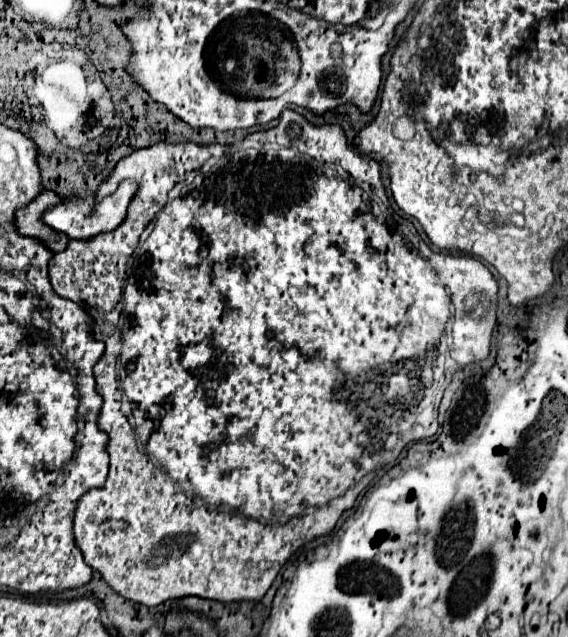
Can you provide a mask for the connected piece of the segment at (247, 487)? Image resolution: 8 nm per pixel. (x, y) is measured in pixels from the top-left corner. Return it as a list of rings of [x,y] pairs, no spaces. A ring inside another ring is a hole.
[[[293,113],[293,119],[291,119],[291,125],[289,125],[289,121],[287,121],[287,123],[285,123],[285,125],[287,125],[287,129],[285,129],[285,133],[283,133],[283,135],[285,135],[285,143],[291,143],[291,144],[292,144],[292,143],[293,143],[293,145],[297,145],[297,149],[299,149],[299,151],[301,151],[301,153],[299,153],[299,151],[297,151],[297,149],[295,149],[295,147],[281,147],[281,145],[277,145],[277,143],[275,143],[275,133],[277,133],[277,129],[269,129],[269,131],[259,131],[259,133],[251,133],[251,135],[247,135],[247,137],[245,137],[245,139],[243,139],[243,141],[239,141],[239,143],[235,143],[235,145],[229,145],[229,147],[223,147],[223,149],[219,149],[219,151],[217,151],[217,153],[215,153],[215,155],[213,155],[213,147],[203,147],[203,145],[195,145],[195,143],[181,143],[181,145],[169,145],[169,143],[157,143],[157,145],[151,145],[151,147],[145,147],[145,149],[137,149],[137,151],[133,151],[133,153],[131,153],[131,155],[127,155],[127,157],[123,157],[123,159],[121,159],[121,161],[119,161],[119,163],[117,163],[117,167],[115,167],[115,171],[113,171],[113,175],[111,175],[111,177],[109,177],[109,179],[107,179],[107,181],[105,181],[105,183],[101,183],[101,185],[99,185],[99,189],[97,189],[97,193],[99,193],[99,199],[101,199],[101,197],[107,197],[107,195],[111,195],[111,193],[113,193],[113,191],[115,191],[115,189],[117,189],[117,185],[119,185],[119,181],[123,181],[123,179],[135,179],[135,181],[137,181],[137,183],[139,183],[139,189],[137,189],[137,195],[135,195],[135,199],[133,199],[133,201],[131,201],[131,205],[129,205],[129,215],[127,215],[127,219],[125,219],[125,221],[123,221],[123,223],[121,223],[121,225],[119,225],[119,227],[117,227],[117,229],[115,229],[115,231],[111,231],[111,233],[101,233],[101,235],[97,235],[97,237],[93,237],[93,239],[89,239],[89,241],[69,241],[69,243],[67,243],[67,249],[65,249],[65,251],[61,251],[61,253],[57,253],[57,255],[53,255],[53,261],[51,261],[51,265],[49,265],[49,281],[51,281],[51,287],[53,287],[53,289],[55,289],[55,293],[57,293],[57,295],[59,295],[59,297],[63,297],[63,299],[69,299],[69,301],[75,301],[75,303],[79,303],[79,305],[81,305],[81,307],[83,307],[83,309],[85,309],[85,311],[87,311],[87,313],[89,313],[89,315],[91,315],[91,319],[93,319],[93,323],[95,323],[95,325],[93,325],[93,337],[95,337],[95,339],[101,339],[101,341],[103,341],[103,343],[105,343],[105,353],[103,353],[103,357],[101,357],[101,359],[99,359],[99,361],[97,361],[97,365],[95,365],[95,367],[93,367],[93,373],[95,373],[95,387],[97,387],[97,393],[99,393],[99,395],[101,395],[101,397],[103,397],[103,407],[101,407],[101,411],[99,411],[99,419],[97,419],[97,425],[99,425],[99,429],[101,429],[101,431],[105,431],[105,433],[107,433],[107,435],[109,435],[109,441],[111,441],[111,447],[107,447],[107,453],[109,453],[109,457],[111,457],[111,467],[109,467],[109,475],[107,475],[107,481],[105,481],[105,485],[103,485],[103,489],[93,489],[93,491],[89,491],[89,493],[87,493],[87,495],[83,495],[83,497],[79,497],[79,501],[77,501],[77,507],[75,507],[75,515],[73,515],[73,535],[75,535],[75,545],[77,545],[77,547],[79,547],[79,549],[81,549],[81,551],[83,551],[83,559],[85,559],[85,561],[87,561],[87,563],[89,563],[89,567],[91,567],[91,569],[93,569],[93,571],[97,571],[97,573],[99,573],[99,575],[101,575],[101,577],[103,577],[103,581],[105,581],[105,583],[107,583],[107,585],[109,585],[109,587],[111,587],[111,589],[115,589],[115,593],[119,593],[119,595],[121,595],[121,597],[125,597],[125,599],[129,599],[129,601],[133,601],[133,603],[139,603],[139,605],[145,605],[145,607],[157,607],[157,605],[161,605],[161,603],[165,603],[165,601],[167,601],[167,599],[179,599],[179,597],[187,597],[187,595],[195,595],[195,597],[201,597],[201,599],[213,599],[213,601],[223,601],[223,603],[231,603],[231,601],[243,601],[243,599],[251,599],[251,601],[257,601],[257,599],[261,599],[261,597],[263,597],[263,595],[265,595],[265,593],[267,593],[267,589],[269,589],[269,587],[271,587],[271,583],[273,583],[273,579],[275,579],[275,577],[277,577],[277,573],[279,573],[279,569],[281,569],[281,567],[283,567],[283,565],[285,565],[285,563],[287,563],[287,559],[289,559],[289,557],[291,557],[291,555],[293,555],[293,553],[295,553],[295,551],[297,551],[297,549],[299,549],[299,547],[301,547],[301,545],[305,545],[305,543],[307,543],[307,541],[311,541],[311,539],[315,539],[315,537],[317,537],[317,535],[325,535],[325,533],[329,533],[329,531],[331,531],[331,529],[333,529],[333,527],[335,527],[335,523],[337,523],[337,519],[339,519],[339,517],[341,517],[341,513],[343,513],[343,511],[345,511],[345,509],[351,509],[351,507],[353,507],[353,503],[355,503],[355,497],[357,497],[357,493],[359,493],[359,491],[353,491],[353,485],[351,485],[351,483],[349,483],[349,481],[355,481],[355,479],[357,479],[357,473],[359,473],[359,465],[357,465],[357,463],[359,463],[359,459],[361,459],[361,455],[363,455],[363,451],[365,451],[365,447],[367,447],[367,445],[369,445],[369,441],[371,441],[371,439],[379,439],[379,441],[391,441],[391,443],[387,443],[387,447],[383,447],[383,449],[385,449],[385,451],[387,451],[387,453],[389,453],[389,449],[391,449],[391,447],[393,447],[393,445],[395,445],[395,443],[397,443],[397,439],[399,439],[399,435],[403,435],[403,433],[405,433],[405,431],[409,431],[409,429],[411,429],[411,427],[413,427],[413,425],[415,425],[415,419],[417,419],[417,415],[419,415],[419,413],[421,413],[421,411],[423,411],[423,409],[425,409],[425,407],[427,407],[427,405],[431,405],[431,399],[429,399],[429,397],[431,397],[431,395],[433,395],[433,393],[435,393],[435,389],[437,389],[437,387],[439,387],[439,385],[441,385],[441,379],[443,379],[443,363],[445,363],[445,361],[443,361],[443,357],[441,357],[441,341],[443,341],[443,337],[445,337],[445,329],[447,329],[447,323],[449,323],[449,317],[451,317],[451,303],[453,303],[453,327],[451,327],[451,335],[452,335],[452,338],[453,338],[453,349],[451,349],[451,359],[453,359],[453,361],[455,361],[455,363],[459,363],[459,365],[469,365],[469,363],[473,363],[473,361],[483,361],[483,359],[487,359],[487,355],[489,355],[489,347],[491,347],[491,333],[493,333],[493,327],[495,327],[495,313],[497,313],[497,281],[495,281],[495,279],[493,279],[493,275],[491,275],[491,273],[489,273],[489,269],[487,269],[487,267],[485,267],[485,265],[483,265],[483,263],[481,263],[481,261],[477,261],[477,259],[473,259],[473,257],[465,257],[465,256],[469,256],[469,255],[467,255],[467,254],[465,254],[465,255],[463,255],[463,253],[455,253],[455,255],[443,255],[443,253],[439,253],[439,261],[437,261],[437,263],[439,263],[439,265],[435,265],[435,269],[433,269],[433,267],[431,267],[431,265],[429,265],[429,261],[427,261],[427,259],[425,259],[425,257],[421,257],[421,255],[419,255],[419,251],[417,251],[417,249],[413,249],[413,247],[411,247],[411,243],[409,243],[409,241],[407,241],[407,239],[405,239],[405,237],[403,237],[403,235],[401,235],[401,231],[399,231],[399,229],[397,229],[397,223],[395,223],[395,221],[393,221],[393,217],[391,217],[391,211],[389,211],[389,213],[387,213],[387,211],[385,211],[385,207],[383,207],[383,199],[381,199],[381,197],[379,197],[379,196],[381,196],[381,195],[380,195],[380,194],[381,194],[381,193],[383,193],[383,192],[384,192],[384,193],[385,193],[385,199],[389,199],[389,197],[387,197],[387,191],[385,191],[385,185],[383,185],[383,177],[381,177],[381,165],[379,165],[379,163],[377,163],[377,161],[373,161],[373,159],[371,159],[371,157],[367,157],[367,155],[361,155],[361,153],[359,153],[359,151],[355,151],[355,149],[353,149],[353,145],[351,145],[351,143],[349,143],[349,141],[347,141],[347,135],[345,135],[345,131],[343,131],[343,129],[341,129],[341,127],[339,127],[339,125],[323,125],[323,127],[311,127],[311,125],[309,125],[309,123],[307,123],[307,121],[305,121],[305,119],[303,119],[303,117],[301,117],[301,115],[295,115],[295,113]],[[177,185],[181,185],[181,193],[179,193],[179,197],[175,197],[175,199],[171,199],[171,197],[169,197],[169,193],[171,193],[171,189],[173,189],[173,187],[177,187]],[[331,287],[337,287],[337,289],[341,289],[341,291],[335,291],[335,293],[337,293],[337,295],[335,295],[335,293],[331,293]],[[121,311],[123,311],[123,317],[125,317],[125,321],[123,321],[123,347],[121,347],[121,327],[119,327],[119,319],[121,319]],[[119,351],[121,351],[121,369],[119,369],[119,373],[121,373],[121,383],[119,383],[119,385],[121,385],[121,389],[123,389],[123,393],[125,393],[125,395],[127,395],[127,399],[129,399],[129,403],[131,403],[131,407],[133,407],[133,415],[135,415],[135,421],[137,421],[137,427],[135,427],[135,431],[137,431],[137,437],[139,437],[139,441],[141,441],[141,447],[143,447],[143,451],[145,451],[145,453],[147,453],[147,451],[149,451],[149,453],[147,453],[147,455],[149,455],[149,457],[151,457],[151,459],[153,459],[153,463],[155,463],[155,465],[159,465],[159,467],[161,467],[161,468],[159,468],[159,467],[155,467],[155,465],[153,465],[153,463],[151,463],[151,459],[147,459],[147,455],[143,455],[143,453],[141,453],[141,451],[139,451],[139,447],[137,447],[137,437],[135,437],[135,431],[133,431],[133,429],[131,429],[131,425],[129,425],[129,421],[127,421],[127,417],[125,417],[125,415],[123,415],[123,413],[121,413],[121,395],[119,395],[119,385],[117,385],[117,373],[115,373],[115,361],[117,361],[117,357],[119,357]],[[145,421],[151,421],[151,429],[145,429],[145,427],[143,427],[143,423],[145,423]],[[253,519],[263,519],[263,523],[271,523],[271,519],[289,519],[289,521],[287,521],[287,523],[283,523],[283,525],[263,525],[263,523],[259,523],[259,521],[253,521]],[[170,537],[171,537],[171,539],[179,539],[179,541],[177,541],[177,543],[183,543],[183,547],[181,547],[181,545],[179,545],[179,547],[175,547],[175,545],[173,545],[173,543],[167,543],[167,547],[163,547],[163,543],[161,543],[161,542],[162,542],[162,540],[163,540],[163,539],[167,539],[167,538],[170,538]]]

